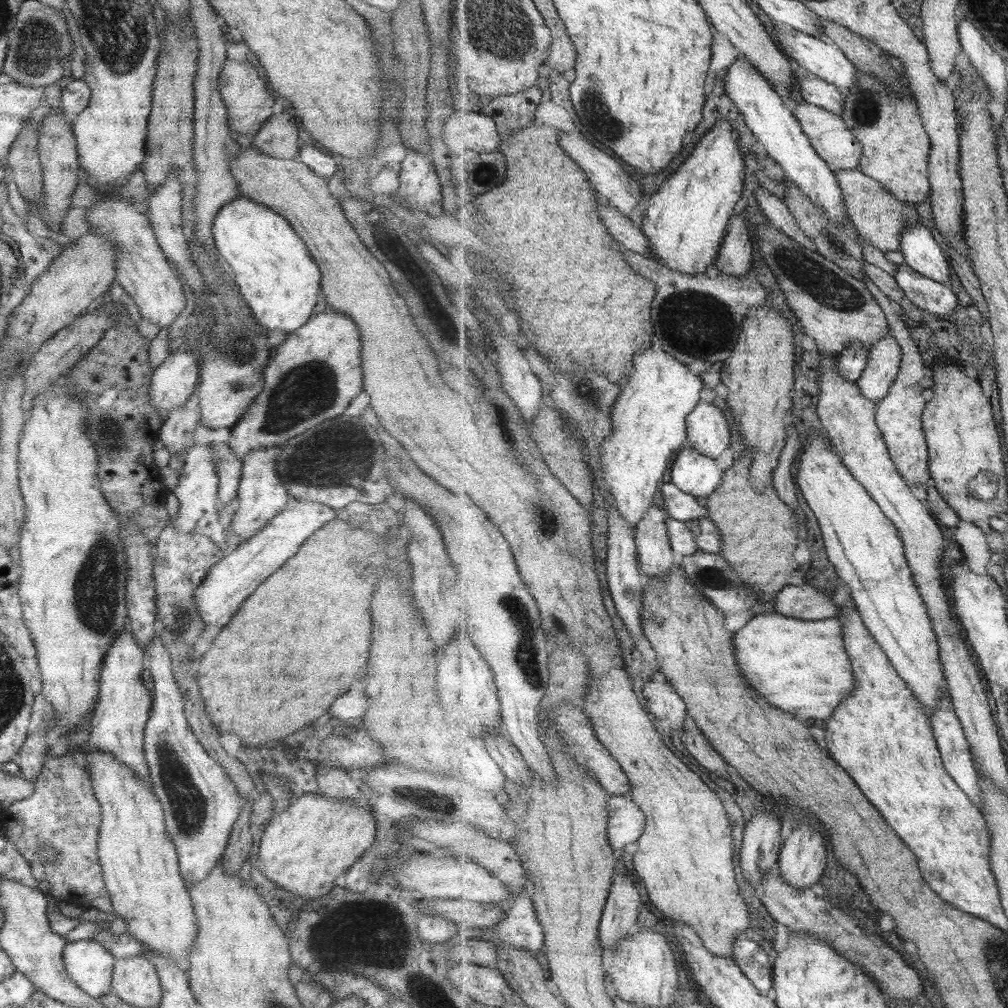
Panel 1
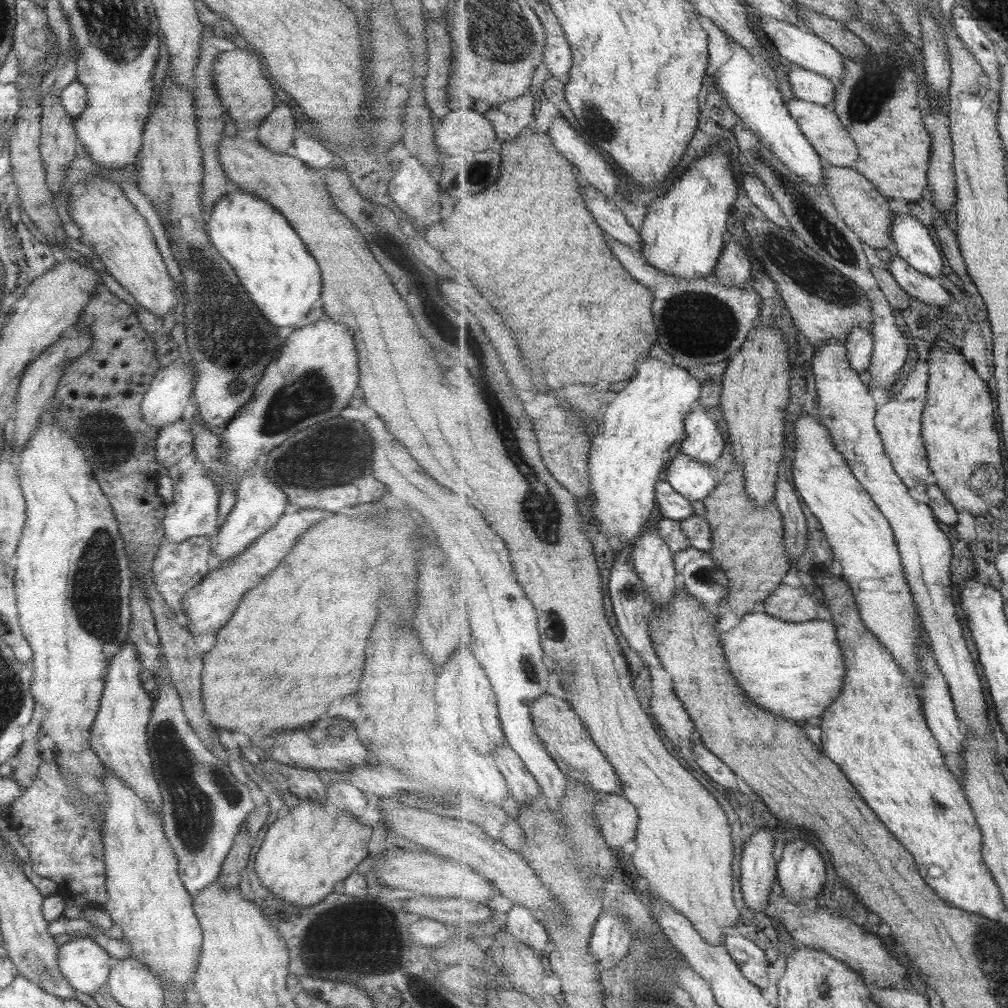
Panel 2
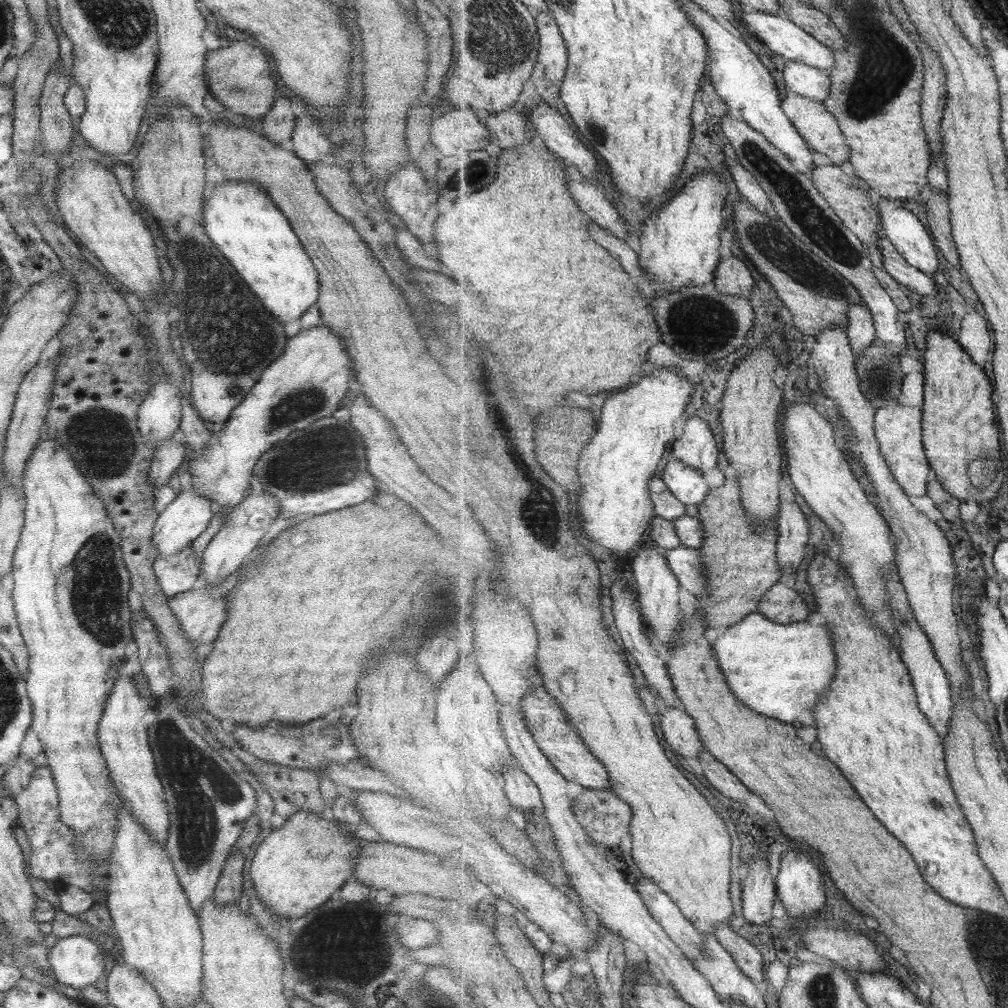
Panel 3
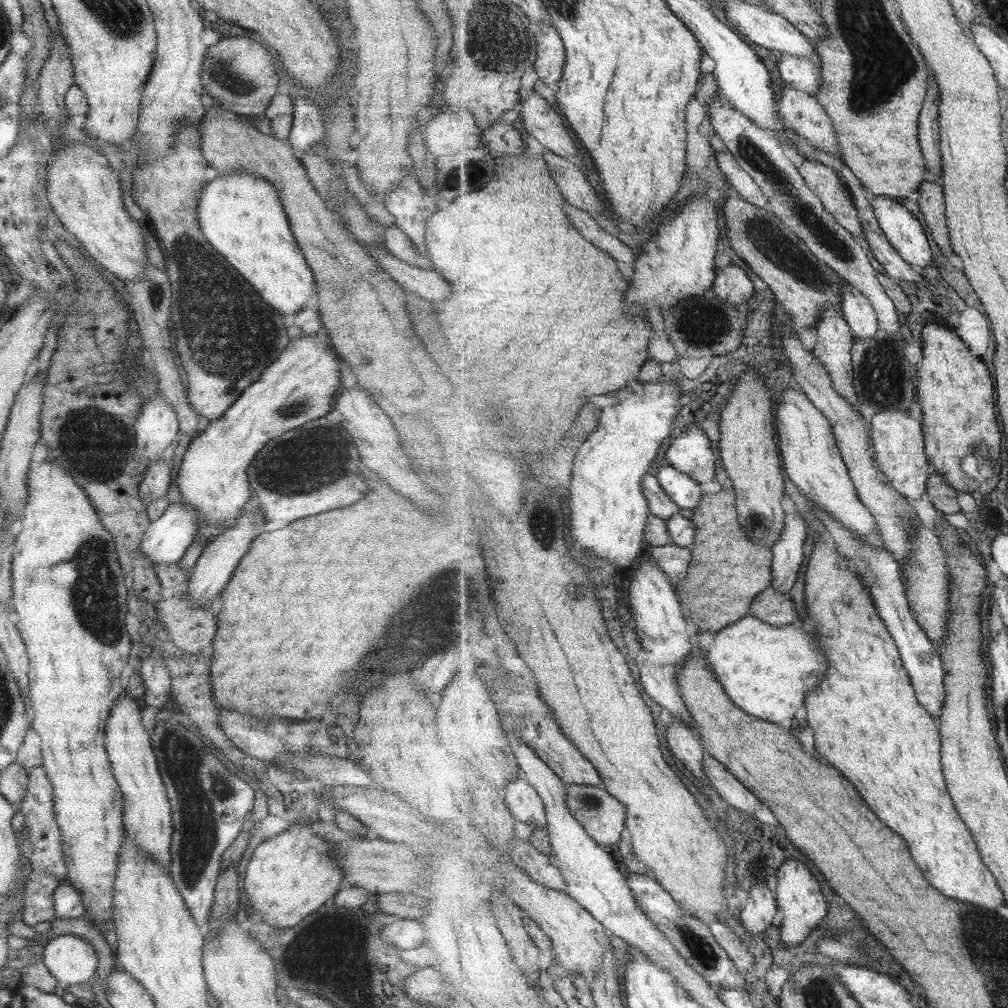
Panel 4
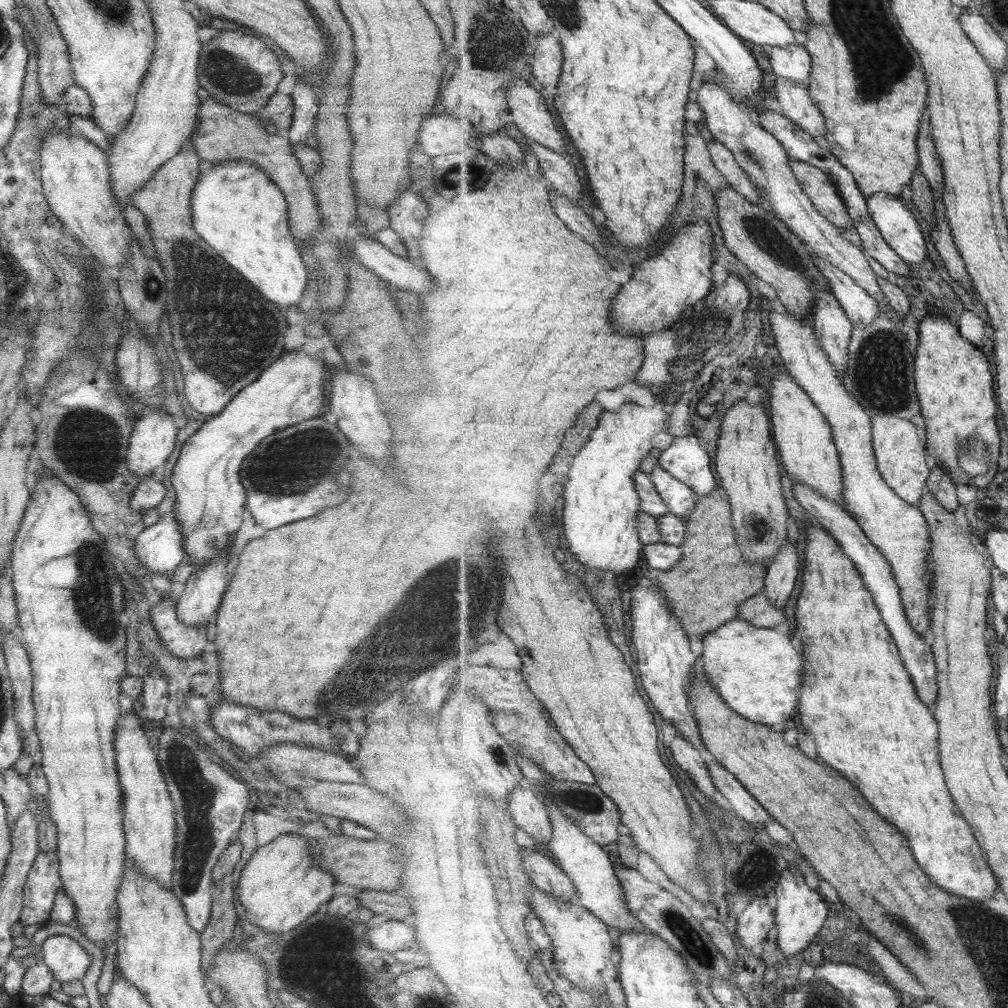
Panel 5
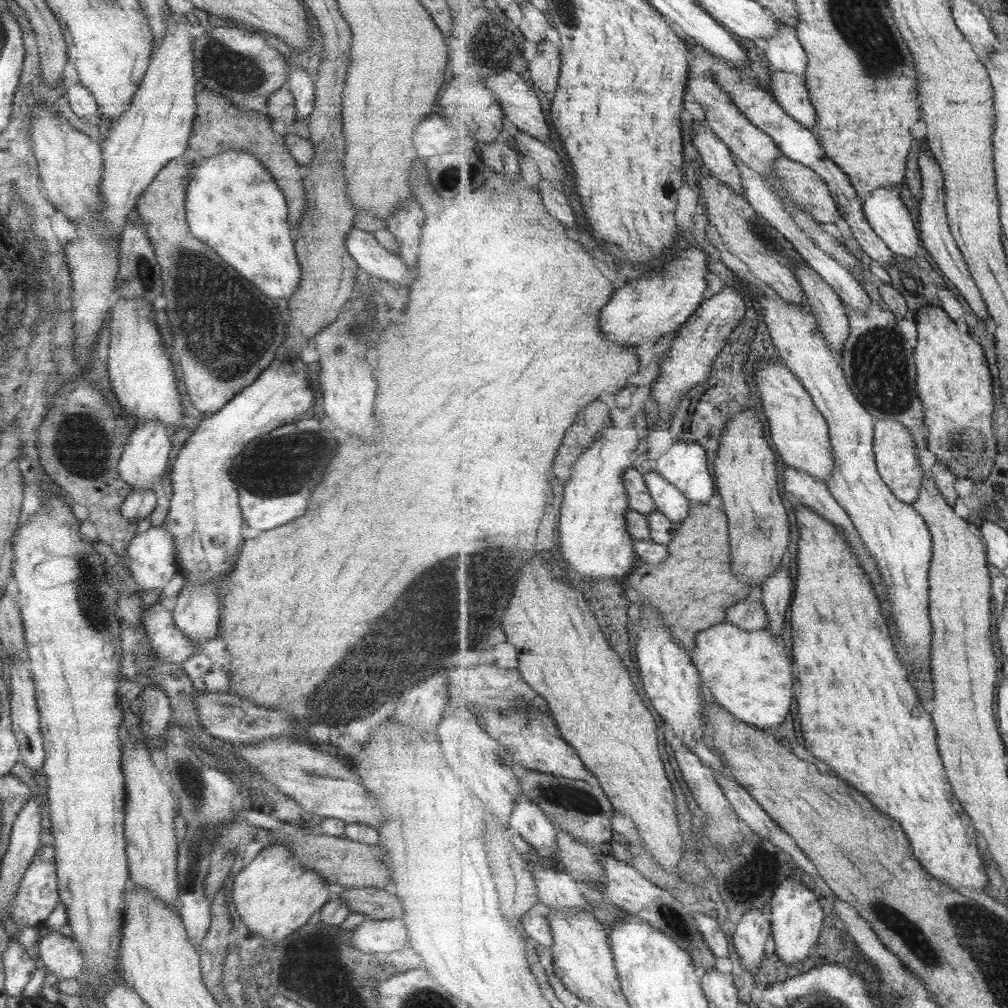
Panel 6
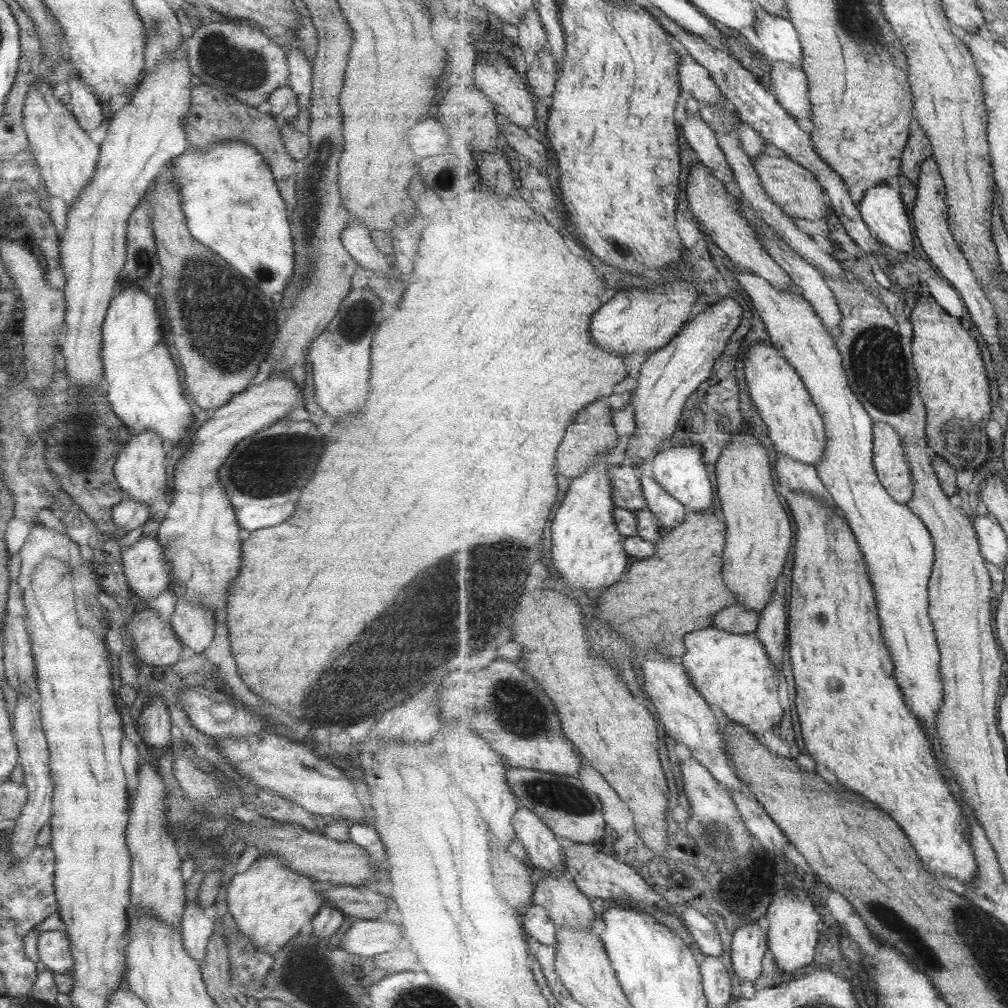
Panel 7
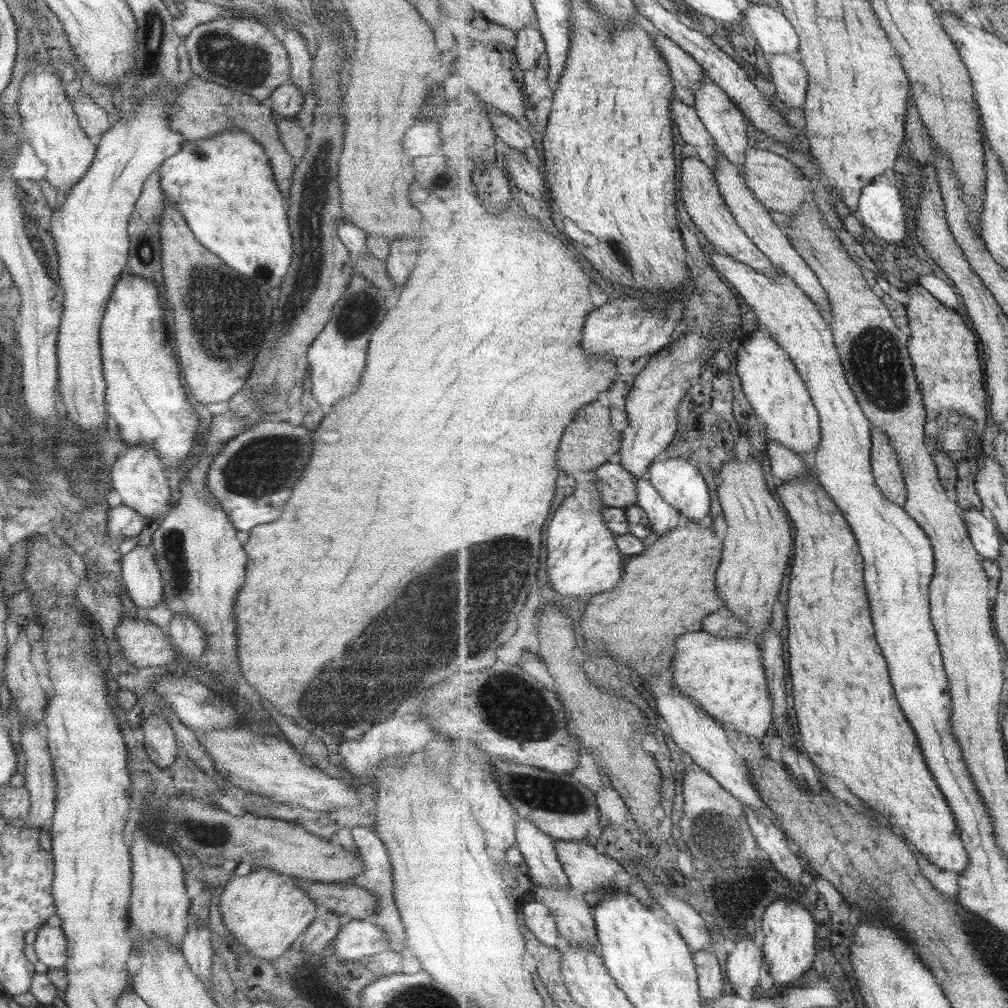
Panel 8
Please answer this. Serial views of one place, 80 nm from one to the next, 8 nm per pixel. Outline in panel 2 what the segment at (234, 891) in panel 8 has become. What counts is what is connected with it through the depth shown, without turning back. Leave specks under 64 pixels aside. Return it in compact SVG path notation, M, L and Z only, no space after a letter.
M304 800L291 810L285 810L269 825L267 832L258 844L255 854L253 872L261 886L272 894L273 898L284 902L288 908L313 906L321 902L333 891L333 884L343 880L355 872L357 864L368 856L367 842L371 827L357 822L352 816L339 814L328 808L327 805Z

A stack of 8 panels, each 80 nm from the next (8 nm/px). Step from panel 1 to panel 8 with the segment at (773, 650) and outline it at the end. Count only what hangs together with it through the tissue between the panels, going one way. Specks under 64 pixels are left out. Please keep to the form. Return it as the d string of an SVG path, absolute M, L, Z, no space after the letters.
M701 630L679 637L675 646L676 651L671 668L672 681L682 694L698 702L707 714L710 714L721 724L732 724L734 730L745 741L751 738L762 741L764 736L773 730L773 703L762 661L762 651L753 638L747 636L721 638Z

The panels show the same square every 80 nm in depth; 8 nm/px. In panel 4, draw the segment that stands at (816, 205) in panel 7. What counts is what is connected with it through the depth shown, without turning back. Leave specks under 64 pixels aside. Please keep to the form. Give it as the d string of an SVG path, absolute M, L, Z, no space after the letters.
M804 159L798 169L813 192L824 202L825 208L853 235L863 236L864 230L860 211L857 210L850 188L844 183L838 172L835 172L830 166L807 159Z

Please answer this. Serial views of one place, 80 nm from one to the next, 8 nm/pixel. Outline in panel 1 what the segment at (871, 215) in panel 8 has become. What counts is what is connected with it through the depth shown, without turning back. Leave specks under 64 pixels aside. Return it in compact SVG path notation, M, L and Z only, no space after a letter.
M917 223L902 230L904 262L917 272L941 284L948 284L951 278L950 257L937 244L931 230Z

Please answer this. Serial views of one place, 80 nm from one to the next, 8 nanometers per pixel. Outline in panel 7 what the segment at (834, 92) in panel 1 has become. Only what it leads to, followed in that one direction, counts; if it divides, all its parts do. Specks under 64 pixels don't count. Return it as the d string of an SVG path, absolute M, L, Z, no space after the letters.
M759 9L757 11L757 28L762 42L761 54L771 62L787 62L793 66L803 66L805 57L799 32L791 19L781 18Z

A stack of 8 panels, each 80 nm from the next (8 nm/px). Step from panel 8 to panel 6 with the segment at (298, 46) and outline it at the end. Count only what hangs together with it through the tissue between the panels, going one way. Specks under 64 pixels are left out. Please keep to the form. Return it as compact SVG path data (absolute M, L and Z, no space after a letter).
M291 66L286 81L293 99L296 120L307 119L313 108L314 82L297 66Z

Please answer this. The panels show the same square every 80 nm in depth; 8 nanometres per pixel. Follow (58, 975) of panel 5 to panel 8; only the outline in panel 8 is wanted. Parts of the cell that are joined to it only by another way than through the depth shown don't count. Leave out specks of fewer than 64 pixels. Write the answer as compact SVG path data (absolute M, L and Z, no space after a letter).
M44 925L37 929L32 944L37 962L45 965L47 969L63 969L67 960L66 938L60 927Z

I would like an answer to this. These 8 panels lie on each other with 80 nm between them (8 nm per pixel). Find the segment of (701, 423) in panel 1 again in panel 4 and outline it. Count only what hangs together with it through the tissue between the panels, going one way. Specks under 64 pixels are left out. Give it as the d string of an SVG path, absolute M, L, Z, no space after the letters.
M690 424L685 434L671 441L664 460L699 485L715 478L717 456L706 432L697 424Z

